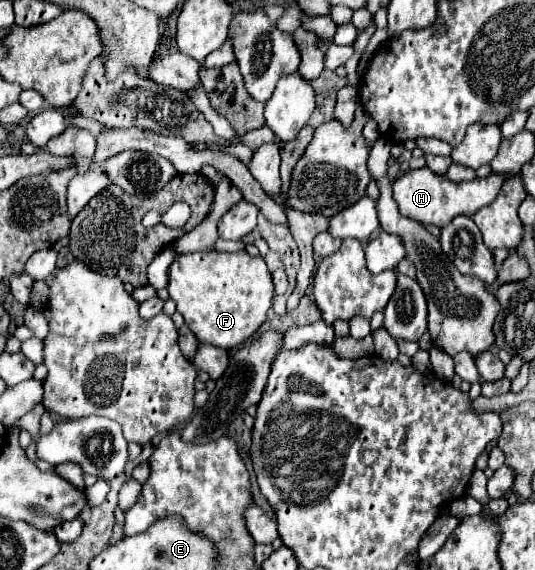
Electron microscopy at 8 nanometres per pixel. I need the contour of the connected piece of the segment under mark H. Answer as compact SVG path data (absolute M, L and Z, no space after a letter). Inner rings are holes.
M424 167L424 169L416 169L416 171L406 171L404 175L400 175L392 185L392 197L394 197L402 217L414 219L422 225L444 227L456 215L474 215L478 209L490 205L494 201L494 197L498 195L502 181L504 181L502 175L490 173L484 179L476 177L474 181L452 183L446 177L438 177L428 167Z

